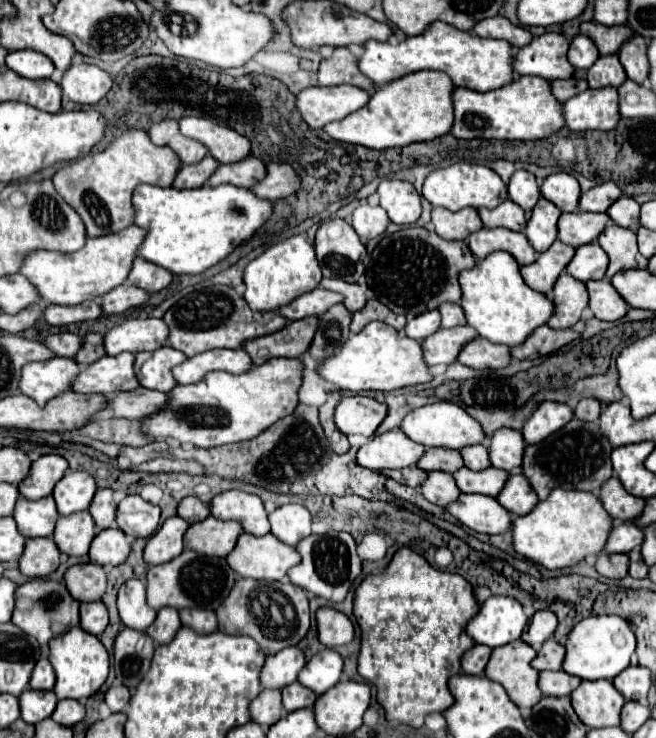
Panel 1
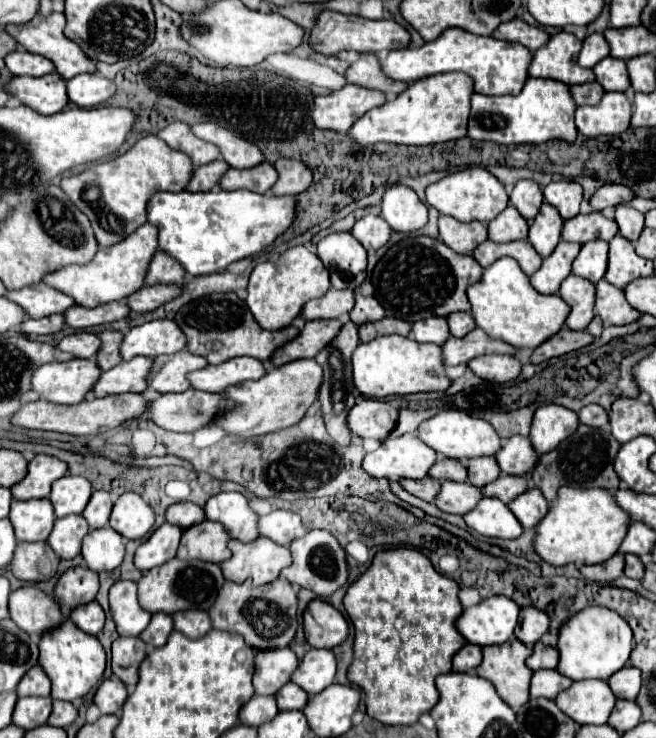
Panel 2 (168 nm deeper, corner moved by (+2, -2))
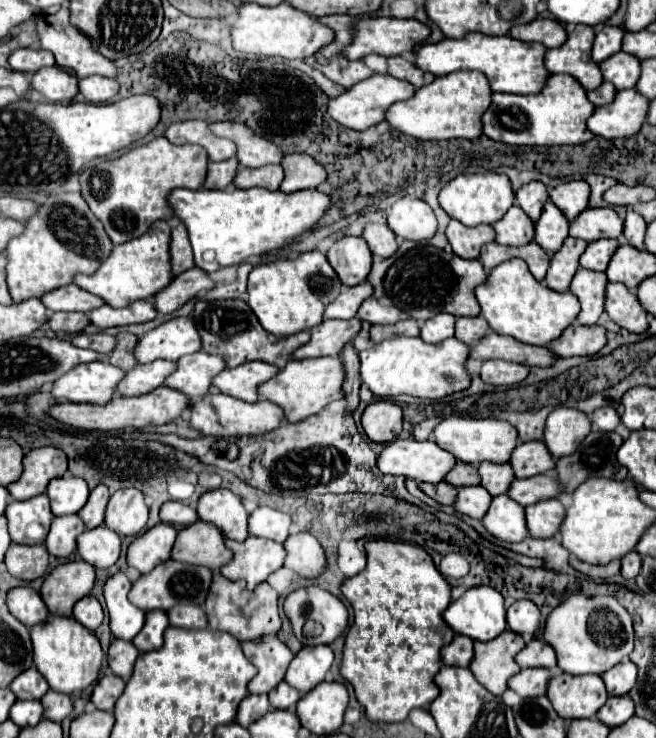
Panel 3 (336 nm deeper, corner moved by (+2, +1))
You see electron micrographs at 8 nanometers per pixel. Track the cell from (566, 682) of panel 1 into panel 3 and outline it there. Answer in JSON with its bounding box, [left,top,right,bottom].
[507,668,551,698]

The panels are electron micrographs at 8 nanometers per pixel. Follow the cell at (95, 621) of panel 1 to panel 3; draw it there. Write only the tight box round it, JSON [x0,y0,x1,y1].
[73,596,103,630]

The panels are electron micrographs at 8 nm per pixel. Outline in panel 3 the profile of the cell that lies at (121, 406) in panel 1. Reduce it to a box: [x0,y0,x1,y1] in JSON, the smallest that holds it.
[189,394,285,436]

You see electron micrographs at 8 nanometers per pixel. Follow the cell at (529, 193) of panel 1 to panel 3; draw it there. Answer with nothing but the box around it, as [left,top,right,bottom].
[515,182,549,222]

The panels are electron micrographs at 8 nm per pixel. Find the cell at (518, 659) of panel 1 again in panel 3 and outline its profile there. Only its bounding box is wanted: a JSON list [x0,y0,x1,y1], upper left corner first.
[469,630,523,696]

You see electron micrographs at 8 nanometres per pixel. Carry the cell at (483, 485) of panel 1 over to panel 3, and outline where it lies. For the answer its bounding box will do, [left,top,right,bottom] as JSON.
[509,472,563,506]

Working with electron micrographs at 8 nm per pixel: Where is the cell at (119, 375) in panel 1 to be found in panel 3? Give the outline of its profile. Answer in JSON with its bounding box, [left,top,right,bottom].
[119,360,177,396]

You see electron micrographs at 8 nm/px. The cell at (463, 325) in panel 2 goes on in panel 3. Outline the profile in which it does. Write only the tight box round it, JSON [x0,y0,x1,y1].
[455,316,491,346]

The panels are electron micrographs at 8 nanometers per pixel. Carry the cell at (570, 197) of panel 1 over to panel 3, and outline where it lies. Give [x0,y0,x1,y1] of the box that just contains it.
[549,180,589,220]

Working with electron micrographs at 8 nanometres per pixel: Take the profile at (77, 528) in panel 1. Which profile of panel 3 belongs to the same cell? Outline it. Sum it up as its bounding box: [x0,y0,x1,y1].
[45,514,85,558]

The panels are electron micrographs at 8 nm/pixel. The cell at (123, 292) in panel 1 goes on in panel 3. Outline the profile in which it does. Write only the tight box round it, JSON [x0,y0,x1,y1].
[153,266,215,314]

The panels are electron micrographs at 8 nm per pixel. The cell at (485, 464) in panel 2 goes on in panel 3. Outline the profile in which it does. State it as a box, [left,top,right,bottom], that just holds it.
[479,462,515,496]

